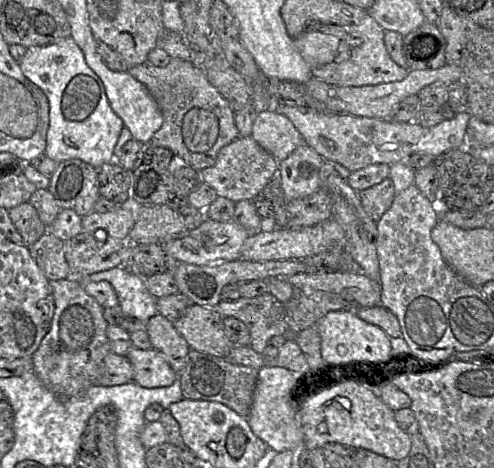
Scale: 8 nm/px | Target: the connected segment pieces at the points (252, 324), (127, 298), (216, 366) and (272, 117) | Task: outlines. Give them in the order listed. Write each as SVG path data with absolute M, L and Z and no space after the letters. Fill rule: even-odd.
M270 293L253 298L220 300L213 308L222 317L234 317L242 321L250 331L249 347L262 353L268 341L278 335L289 334L286 304Z
M124 266L93 273L88 279L92 282L107 281L111 284L123 315L146 322L157 313L157 298L147 290L143 278L131 273Z
M189 348L186 367L179 375L180 388L184 399L220 402L246 418L252 406L258 371Z
M277 109L254 115L251 137L278 162L304 144L302 135L293 123Z

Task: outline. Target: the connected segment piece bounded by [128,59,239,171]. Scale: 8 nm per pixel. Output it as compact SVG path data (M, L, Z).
M171 59L164 67L156 67L145 62L130 66L128 72L148 90L163 117L161 128L151 137L147 146L167 148L194 170L200 171L213 166L219 151L239 137L233 110L224 97L210 84L200 67L188 61Z

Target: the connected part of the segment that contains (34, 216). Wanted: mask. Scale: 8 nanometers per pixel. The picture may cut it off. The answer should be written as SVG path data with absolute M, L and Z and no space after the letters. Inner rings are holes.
M30 202L22 203L9 210L9 216L26 246L33 245L48 231Z

